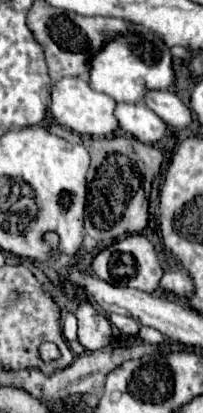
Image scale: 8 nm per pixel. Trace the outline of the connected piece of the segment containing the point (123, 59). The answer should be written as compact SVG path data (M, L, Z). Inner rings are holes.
M138 27L138 33L118 33L118 37L106 39L106 45L102 45L102 49L90 57L88 65L90 87L114 97L116 101L142 103L148 89L168 89L174 83L170 49L146 27Z

